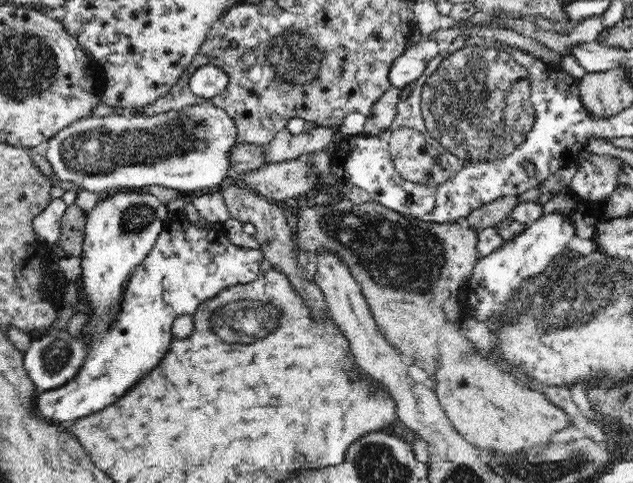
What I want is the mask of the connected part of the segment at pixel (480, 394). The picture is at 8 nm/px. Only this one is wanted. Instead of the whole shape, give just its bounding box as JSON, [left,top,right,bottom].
[292,198,571,456]

